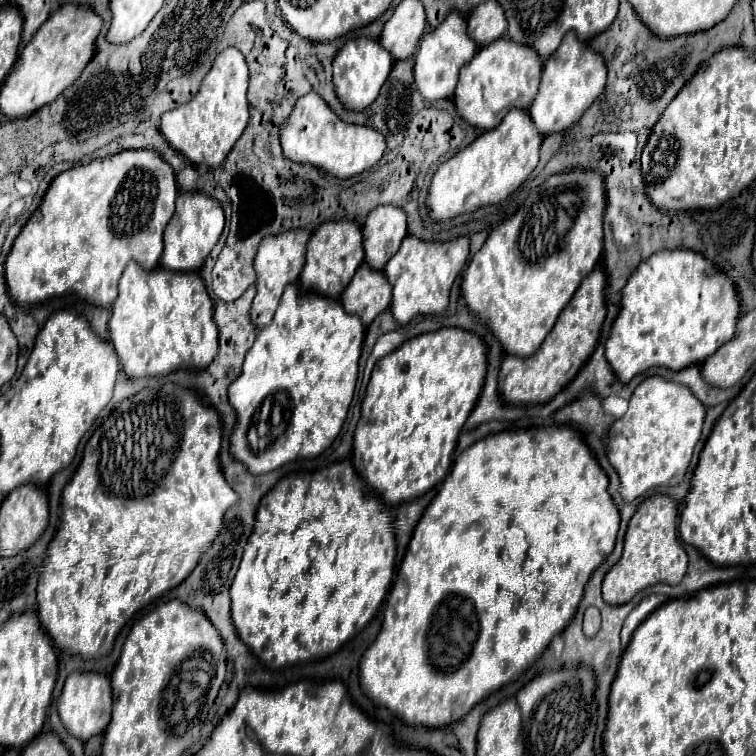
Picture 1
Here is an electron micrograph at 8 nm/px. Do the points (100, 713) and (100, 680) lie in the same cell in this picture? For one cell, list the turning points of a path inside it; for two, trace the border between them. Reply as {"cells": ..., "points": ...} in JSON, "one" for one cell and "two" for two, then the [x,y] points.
{"cells":"one","points":[[97,706]]}

